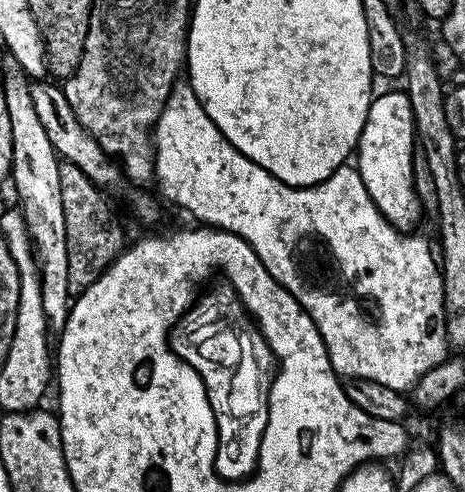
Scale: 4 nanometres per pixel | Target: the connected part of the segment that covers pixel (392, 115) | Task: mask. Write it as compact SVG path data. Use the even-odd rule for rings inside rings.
M400 88L390 93L378 92L367 111L367 123L357 140L355 168L367 187L367 195L383 216L402 231L412 230L417 220L422 220L421 200L413 186L413 146L415 128L411 99Z

